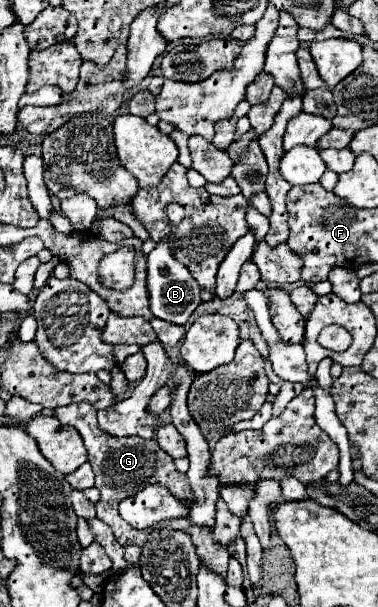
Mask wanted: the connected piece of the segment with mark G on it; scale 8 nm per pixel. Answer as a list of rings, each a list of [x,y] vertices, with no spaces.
[[[79,402],[79,404],[69,404],[69,406],[59,406],[55,408],[55,416],[59,418],[61,424],[73,426],[77,428],[77,432],[81,434],[85,448],[89,452],[89,462],[93,466],[95,472],[95,488],[101,492],[101,500],[95,504],[97,508],[97,518],[103,520],[107,526],[111,526],[115,538],[119,544],[129,546],[145,546],[149,530],[137,530],[133,526],[129,526],[117,512],[117,506],[121,500],[125,500],[127,496],[143,490],[149,484],[163,484],[165,488],[169,488],[171,492],[175,492],[175,496],[183,496],[183,500],[191,502],[191,488],[187,484],[187,476],[179,474],[175,470],[173,458],[169,458],[157,444],[155,440],[145,440],[139,436],[125,436],[125,438],[117,438],[111,436],[107,432],[103,432],[97,426],[97,416],[95,416],[95,408],[91,408],[91,404],[87,402]]]

